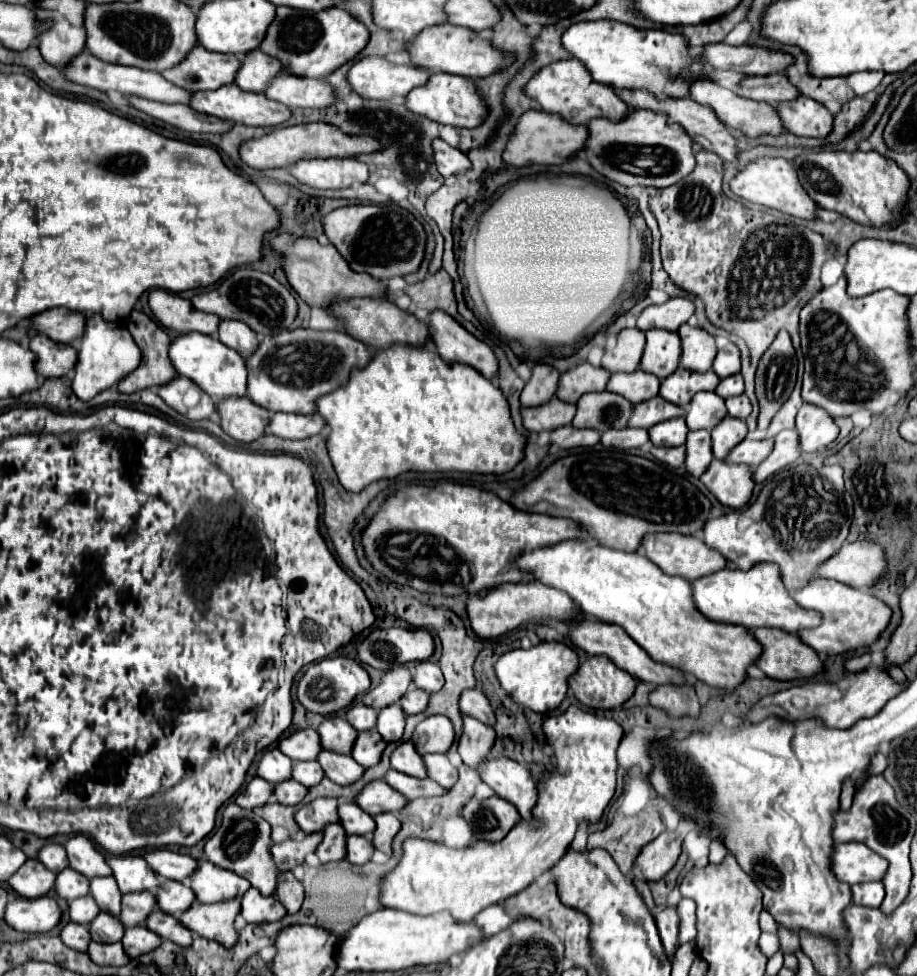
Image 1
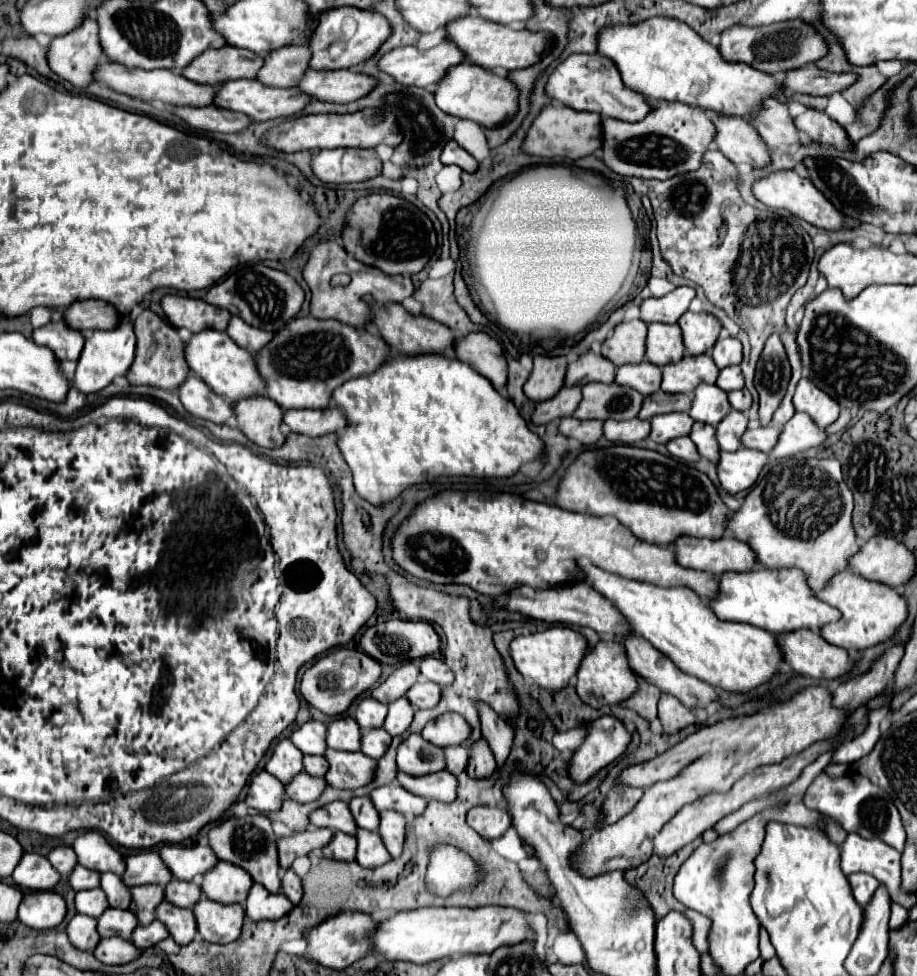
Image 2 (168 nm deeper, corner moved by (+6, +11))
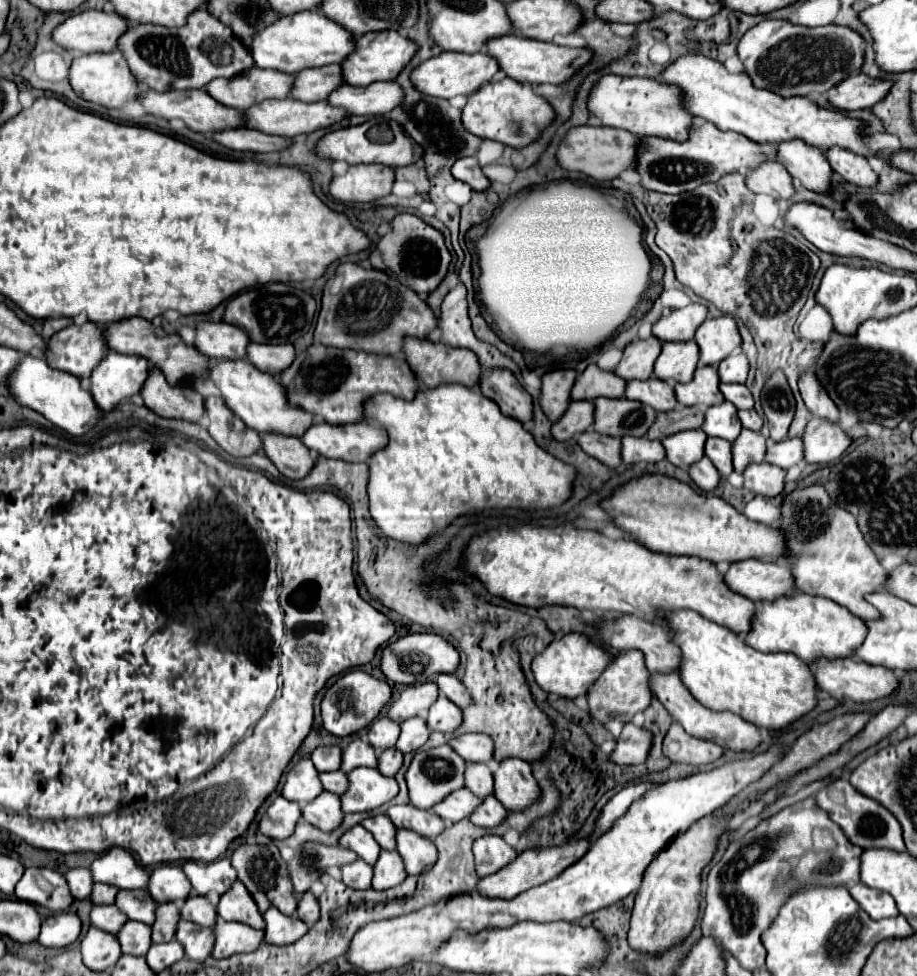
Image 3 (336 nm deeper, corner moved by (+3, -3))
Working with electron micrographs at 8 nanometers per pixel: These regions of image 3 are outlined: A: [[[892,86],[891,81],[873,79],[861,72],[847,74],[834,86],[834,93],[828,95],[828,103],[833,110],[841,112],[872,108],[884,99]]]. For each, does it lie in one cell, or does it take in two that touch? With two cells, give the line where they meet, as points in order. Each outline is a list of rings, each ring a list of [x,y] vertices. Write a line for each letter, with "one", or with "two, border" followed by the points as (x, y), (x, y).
A: one

